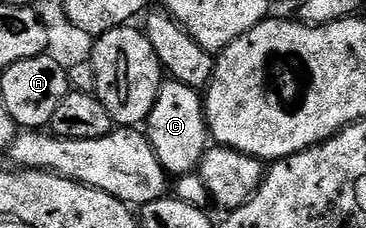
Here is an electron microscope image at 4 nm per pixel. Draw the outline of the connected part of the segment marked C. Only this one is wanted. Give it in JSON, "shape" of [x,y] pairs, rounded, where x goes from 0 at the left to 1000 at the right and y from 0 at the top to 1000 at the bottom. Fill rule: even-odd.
{"shape":[[[443,355],[440,399],[423,439],[423,474],[413,474],[407,496],[402,601],[454,763],[492,772],[530,759],[546,732],[560,662],[577,636],[552,417],[530,382],[497,360]]]}

